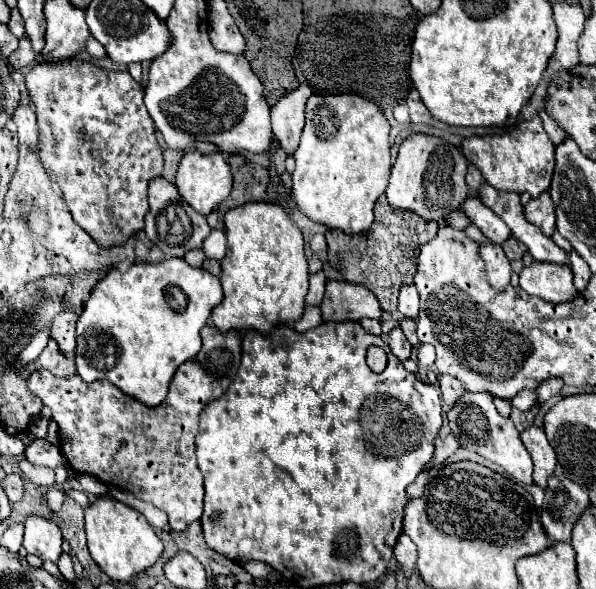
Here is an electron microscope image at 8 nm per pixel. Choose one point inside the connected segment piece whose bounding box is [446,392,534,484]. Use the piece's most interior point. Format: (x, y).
(477, 425)

